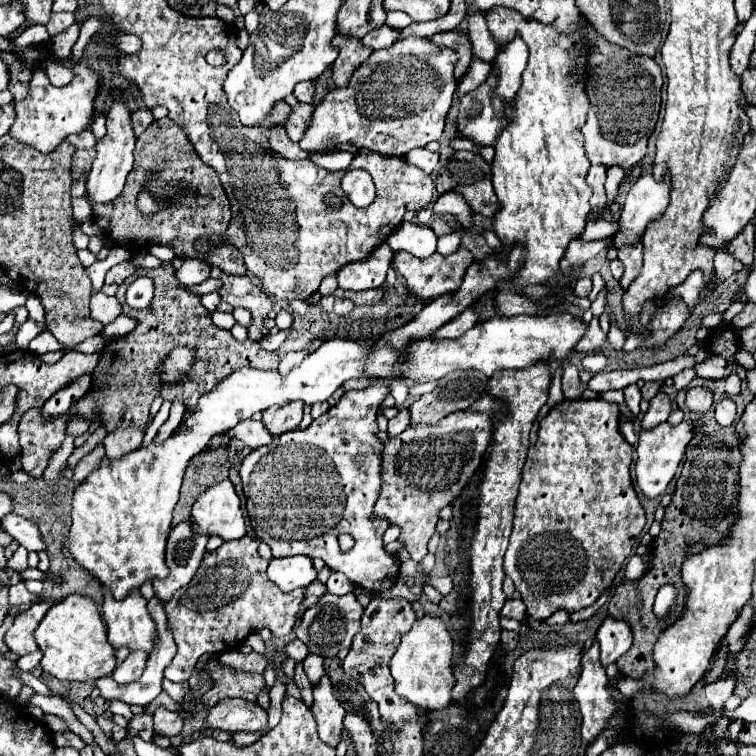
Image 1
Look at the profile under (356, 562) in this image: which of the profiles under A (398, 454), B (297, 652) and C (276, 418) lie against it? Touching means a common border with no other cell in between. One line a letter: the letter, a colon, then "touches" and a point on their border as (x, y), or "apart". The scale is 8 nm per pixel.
A: touches (380, 490)
B: apart
C: touches (286, 432)

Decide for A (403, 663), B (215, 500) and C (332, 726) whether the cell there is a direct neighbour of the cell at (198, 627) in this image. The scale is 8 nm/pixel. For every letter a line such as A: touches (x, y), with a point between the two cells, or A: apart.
A: apart
B: touches (235, 539)
C: apart

